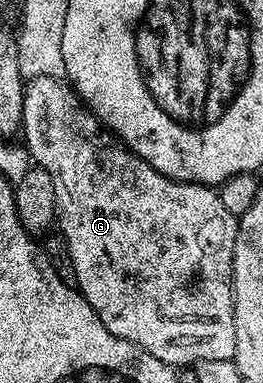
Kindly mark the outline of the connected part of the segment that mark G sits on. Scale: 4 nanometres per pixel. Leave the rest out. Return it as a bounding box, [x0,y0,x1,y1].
[23,76,237,366]

